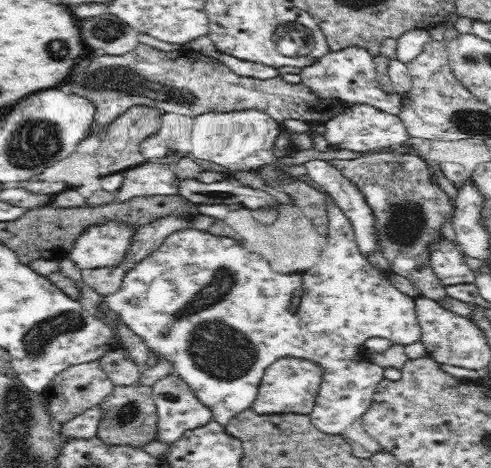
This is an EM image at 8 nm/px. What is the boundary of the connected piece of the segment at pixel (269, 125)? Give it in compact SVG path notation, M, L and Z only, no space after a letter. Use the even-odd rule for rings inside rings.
M248 109L237 111L208 111L193 117L191 135L192 156L222 166L230 173L258 171L276 162L275 142L280 136L279 121L265 112Z

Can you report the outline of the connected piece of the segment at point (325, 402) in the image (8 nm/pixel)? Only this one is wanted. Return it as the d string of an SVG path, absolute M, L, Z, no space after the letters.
M346 226L344 284L340 284L340 294L336 294L334 310L338 320L326 318L322 334L314 334L314 324L308 324L308 318L304 320L300 314L292 314L290 310L294 290L302 284L302 273L278 272L272 270L269 262L259 254L247 252L236 236L213 236L188 227L170 234L156 251L129 268L123 274L117 296L105 301L108 308L143 339L151 352L174 363L175 374L190 385L200 402L212 411L213 420L223 427L232 417L251 408L264 371L270 363L282 357L296 357L312 360L324 369L322 384L313 411L309 414L311 423L326 434L341 435L345 428L368 412L379 382L385 379L384 367L363 360L364 342L376 336L400 342L401 345L420 340L421 328L415 314L415 299L396 289L387 275L370 265L366 256L360 253L354 229Z

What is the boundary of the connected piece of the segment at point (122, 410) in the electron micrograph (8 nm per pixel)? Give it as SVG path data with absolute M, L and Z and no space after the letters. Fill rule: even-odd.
M146 385L115 386L100 406L103 417L97 428L97 437L109 445L130 445L147 448L156 440L157 410L153 403L152 387Z

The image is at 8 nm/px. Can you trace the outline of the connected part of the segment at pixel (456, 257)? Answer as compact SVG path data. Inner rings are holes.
M444 240L431 253L431 267L444 286L472 284L473 271L463 260L463 253L452 242Z

